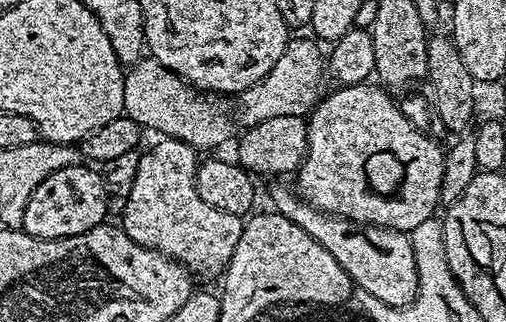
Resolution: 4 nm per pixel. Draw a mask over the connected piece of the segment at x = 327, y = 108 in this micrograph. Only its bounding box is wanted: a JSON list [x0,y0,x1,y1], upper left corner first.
[297,85,445,232]

